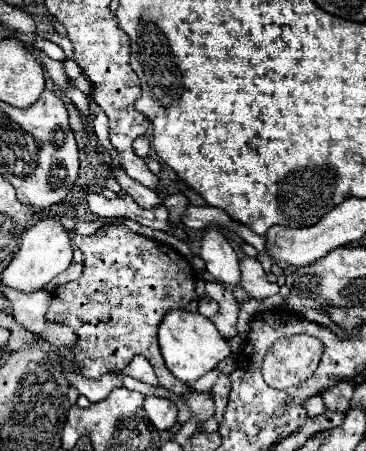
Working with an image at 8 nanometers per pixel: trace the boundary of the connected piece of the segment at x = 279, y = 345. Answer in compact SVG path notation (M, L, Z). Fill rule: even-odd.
M307 334L287 336L277 340L265 354L261 374L275 390L287 390L301 384L315 372L323 354L323 345ZM307 342L307 344L305 344Z

